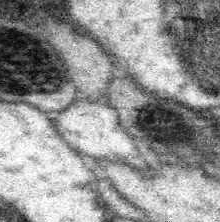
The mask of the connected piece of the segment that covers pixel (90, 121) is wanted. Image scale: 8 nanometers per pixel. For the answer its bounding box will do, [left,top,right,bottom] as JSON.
[48,95,146,165]

